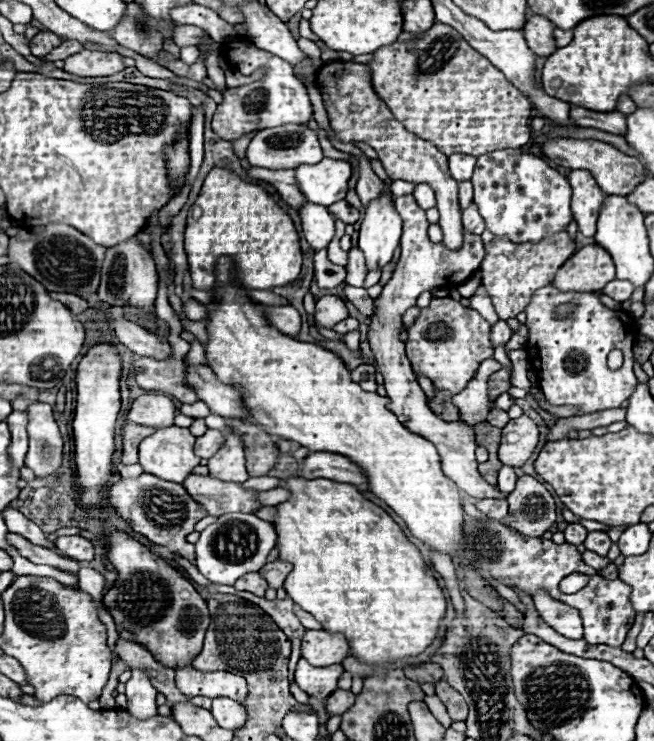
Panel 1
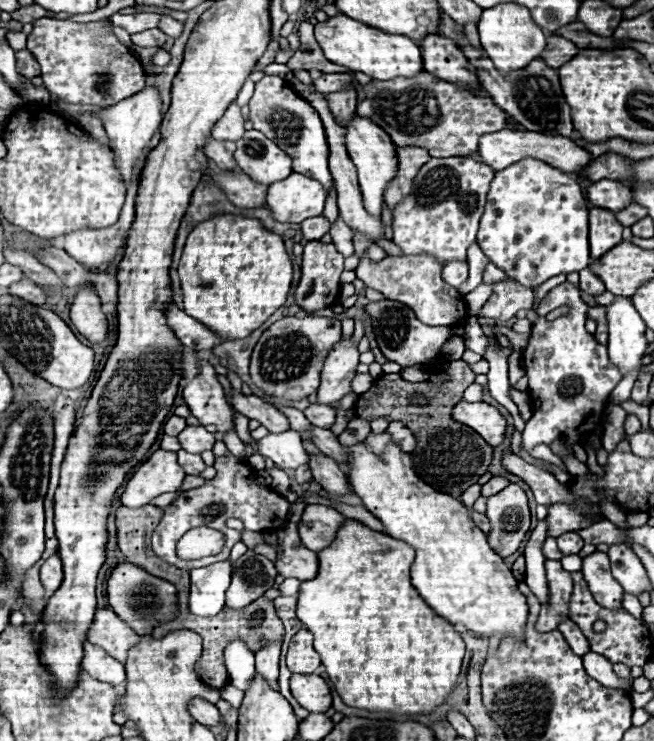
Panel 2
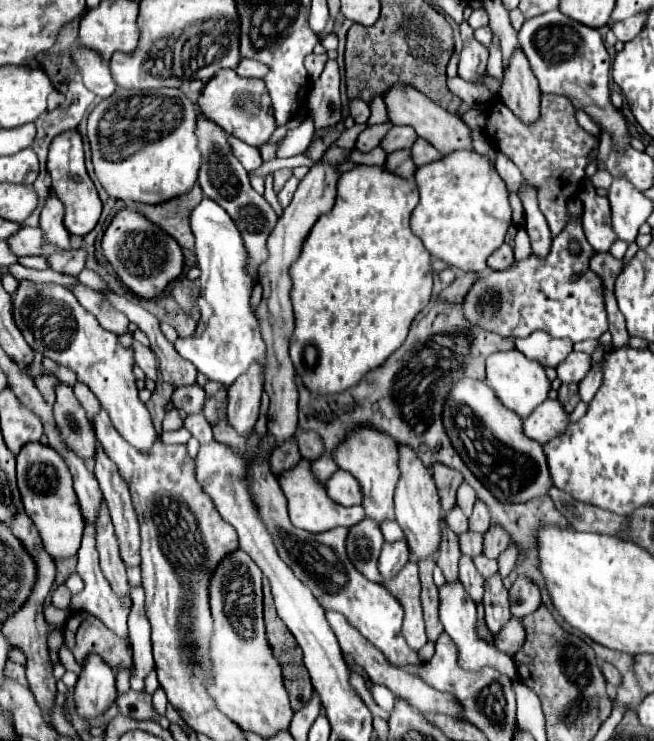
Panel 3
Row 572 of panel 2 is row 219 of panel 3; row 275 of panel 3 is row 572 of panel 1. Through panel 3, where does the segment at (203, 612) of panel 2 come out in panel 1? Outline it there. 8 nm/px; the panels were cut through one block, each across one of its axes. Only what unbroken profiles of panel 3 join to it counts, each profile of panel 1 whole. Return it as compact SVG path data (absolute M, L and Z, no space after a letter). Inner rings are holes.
M226 514L220 516L214 524L210 524L206 530L200 532L200 540L196 542L196 568L214 584L226 584L234 586L234 582L248 574L248 572L258 572L270 554L270 550L276 546L276 528L270 522L258 520L254 514Z

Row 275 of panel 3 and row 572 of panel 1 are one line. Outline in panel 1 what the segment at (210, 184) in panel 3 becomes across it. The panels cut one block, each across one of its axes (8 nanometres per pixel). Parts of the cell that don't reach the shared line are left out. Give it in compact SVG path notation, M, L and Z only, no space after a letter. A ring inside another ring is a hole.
M252 572L252 574L246 574L242 576L236 584L234 584L236 590L242 590L242 592L252 592L256 596L264 596L264 590L268 588L266 580L262 580L262 576L258 576L258 572Z

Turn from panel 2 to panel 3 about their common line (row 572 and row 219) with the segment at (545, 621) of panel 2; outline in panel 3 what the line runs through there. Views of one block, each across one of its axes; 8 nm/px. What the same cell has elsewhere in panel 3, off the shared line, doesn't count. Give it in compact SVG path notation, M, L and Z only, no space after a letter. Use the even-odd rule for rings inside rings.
M542 94L540 118L534 124L524 124L504 102L496 100L488 106L486 136L498 152L508 156L522 172L522 176L538 192L538 206L548 220L552 236L558 236L568 224L568 202L580 192L584 168L590 162L592 150L600 144L600 136L592 136L576 122L576 110L568 98L558 94Z

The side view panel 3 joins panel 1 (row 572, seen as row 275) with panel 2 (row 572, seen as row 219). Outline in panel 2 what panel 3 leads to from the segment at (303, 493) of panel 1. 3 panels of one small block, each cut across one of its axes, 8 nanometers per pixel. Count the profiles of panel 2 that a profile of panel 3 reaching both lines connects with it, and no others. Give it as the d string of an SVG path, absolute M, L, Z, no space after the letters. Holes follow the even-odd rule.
M346 520L342 530L338 530L336 540L318 552L318 560L318 576L300 584L296 614L314 634L314 648L344 704L368 712L392 712L398 716L432 714L446 702L458 684L464 642L454 626L436 616L410 584L414 548L402 540L390 540L390 536L374 532L360 522Z

